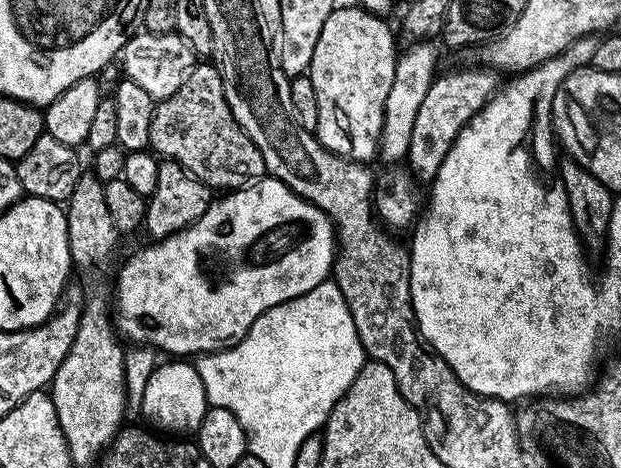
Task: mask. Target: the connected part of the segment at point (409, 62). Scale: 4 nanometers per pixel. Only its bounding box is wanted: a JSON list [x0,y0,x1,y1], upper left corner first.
[379,43,437,163]

